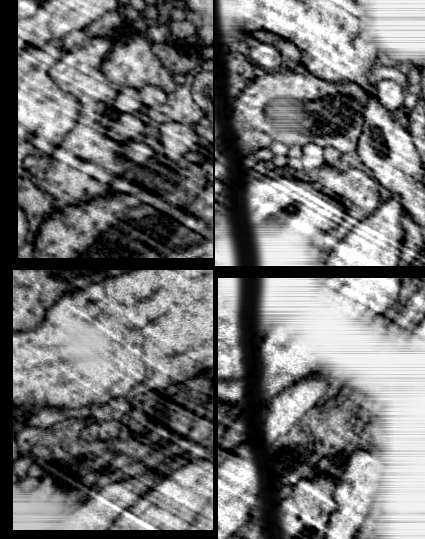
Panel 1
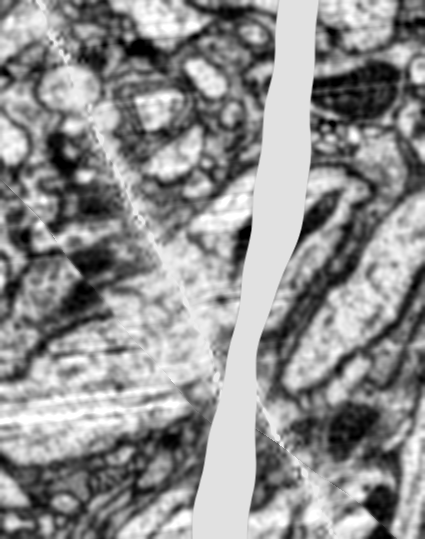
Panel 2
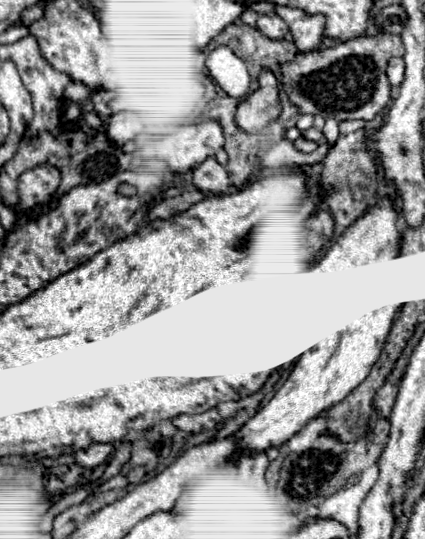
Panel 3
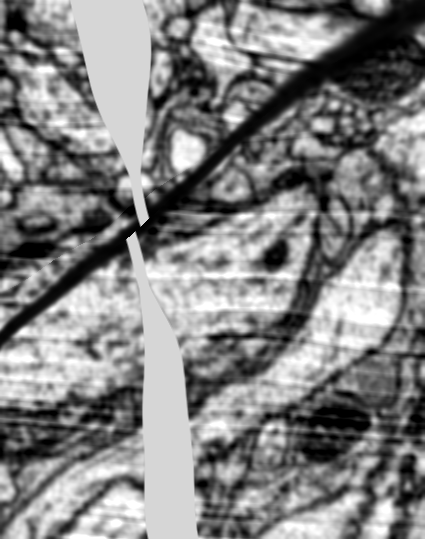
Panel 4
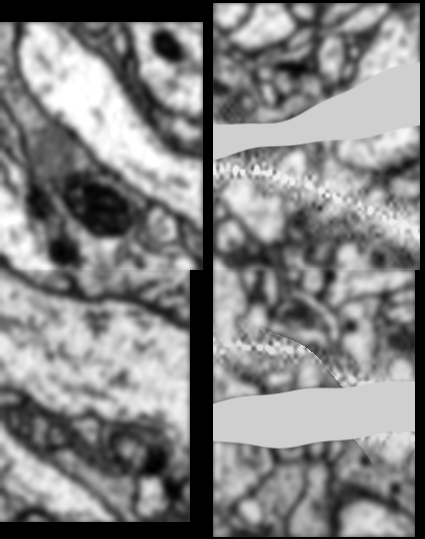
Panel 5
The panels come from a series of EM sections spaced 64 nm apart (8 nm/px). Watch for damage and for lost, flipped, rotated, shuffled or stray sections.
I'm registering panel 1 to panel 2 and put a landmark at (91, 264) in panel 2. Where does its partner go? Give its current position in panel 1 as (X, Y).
(137, 239)

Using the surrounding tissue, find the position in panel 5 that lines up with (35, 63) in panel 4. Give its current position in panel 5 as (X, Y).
(403, 19)

